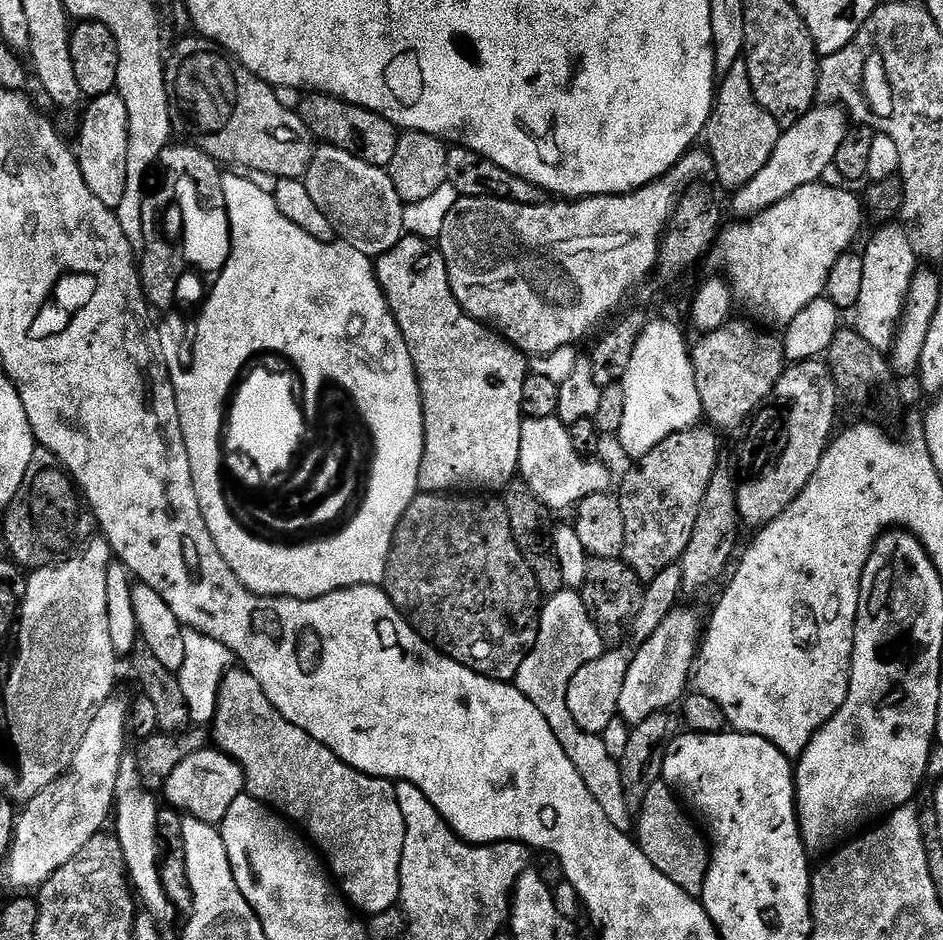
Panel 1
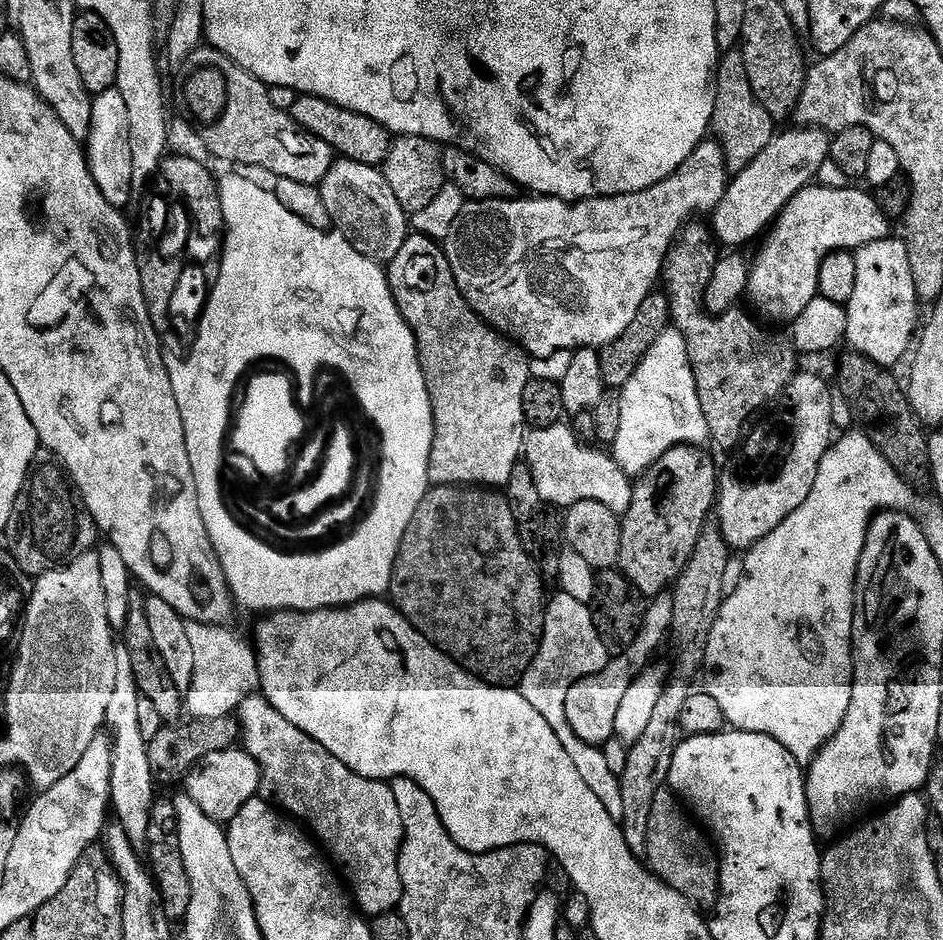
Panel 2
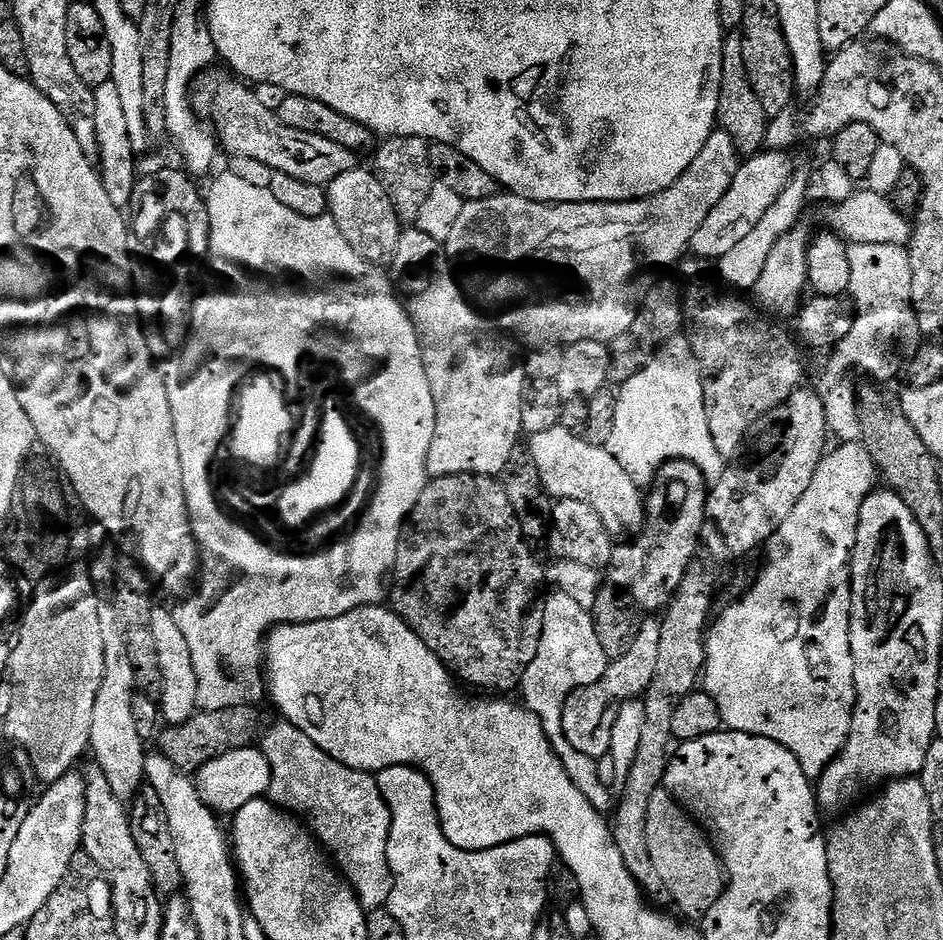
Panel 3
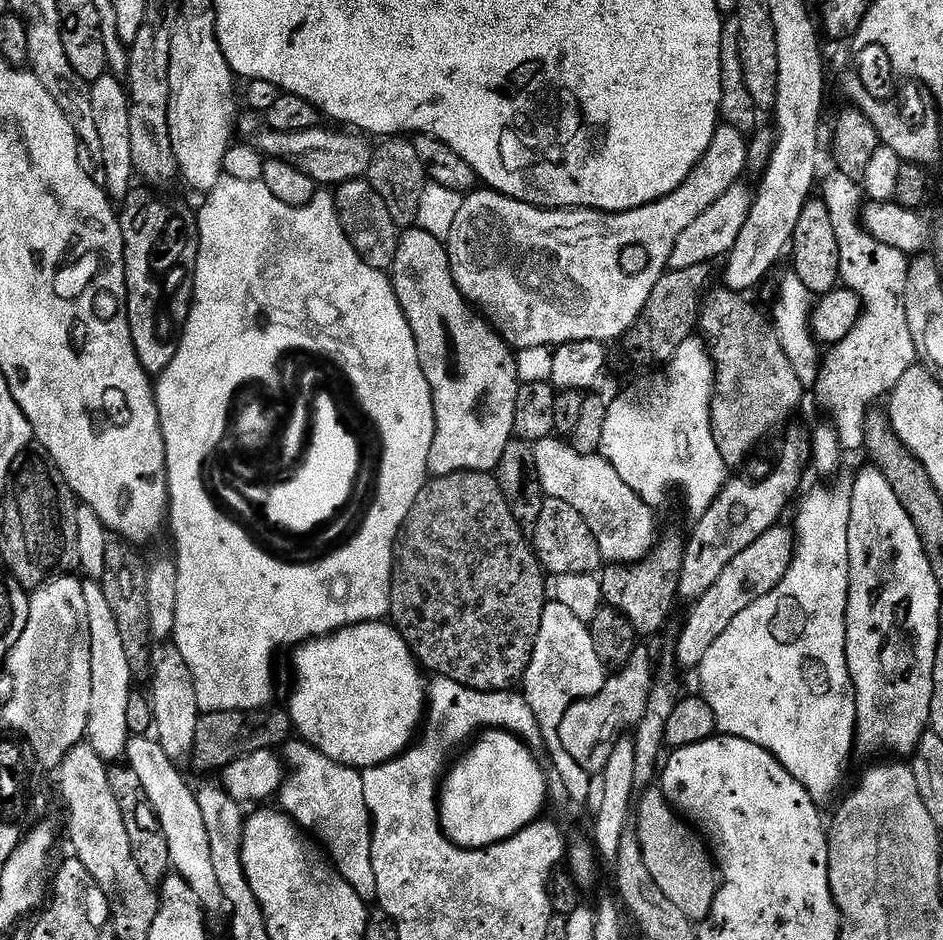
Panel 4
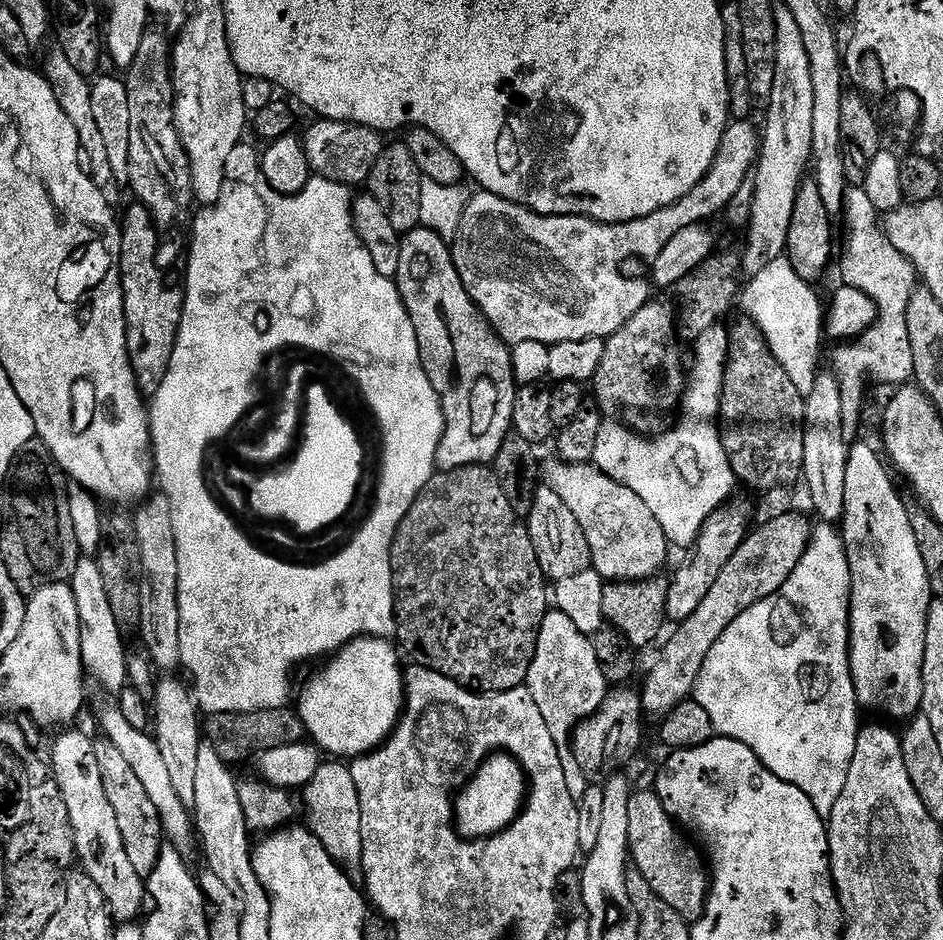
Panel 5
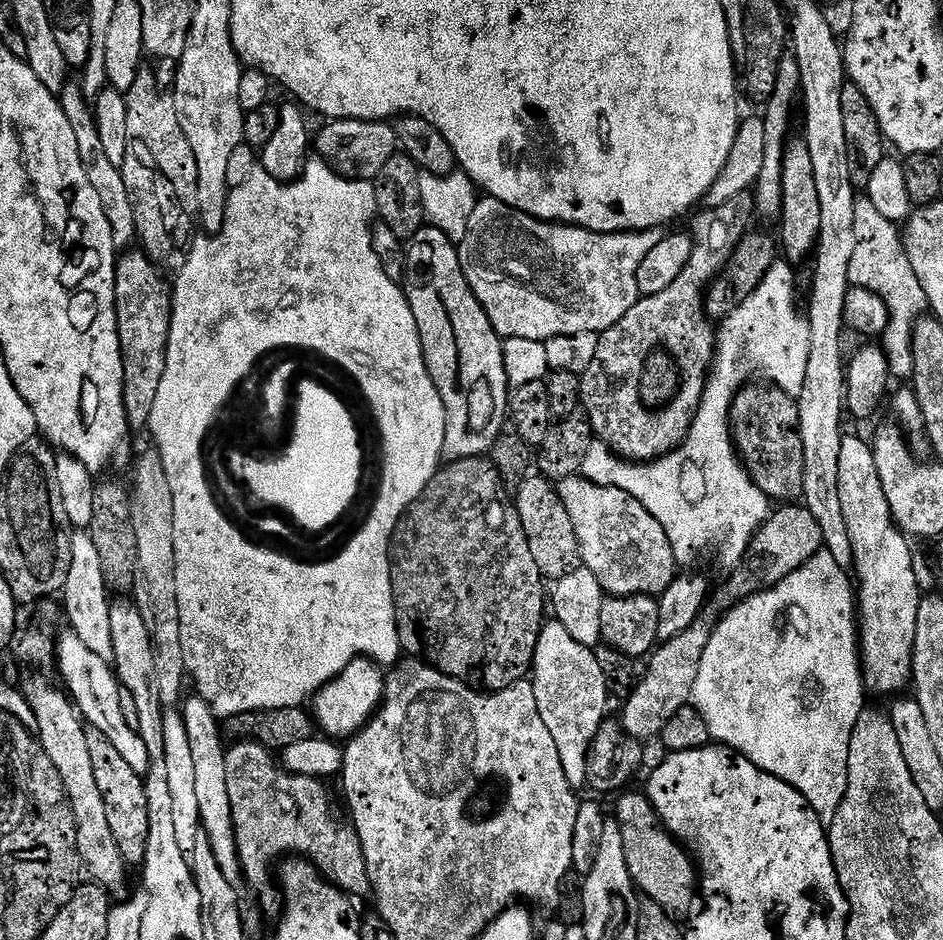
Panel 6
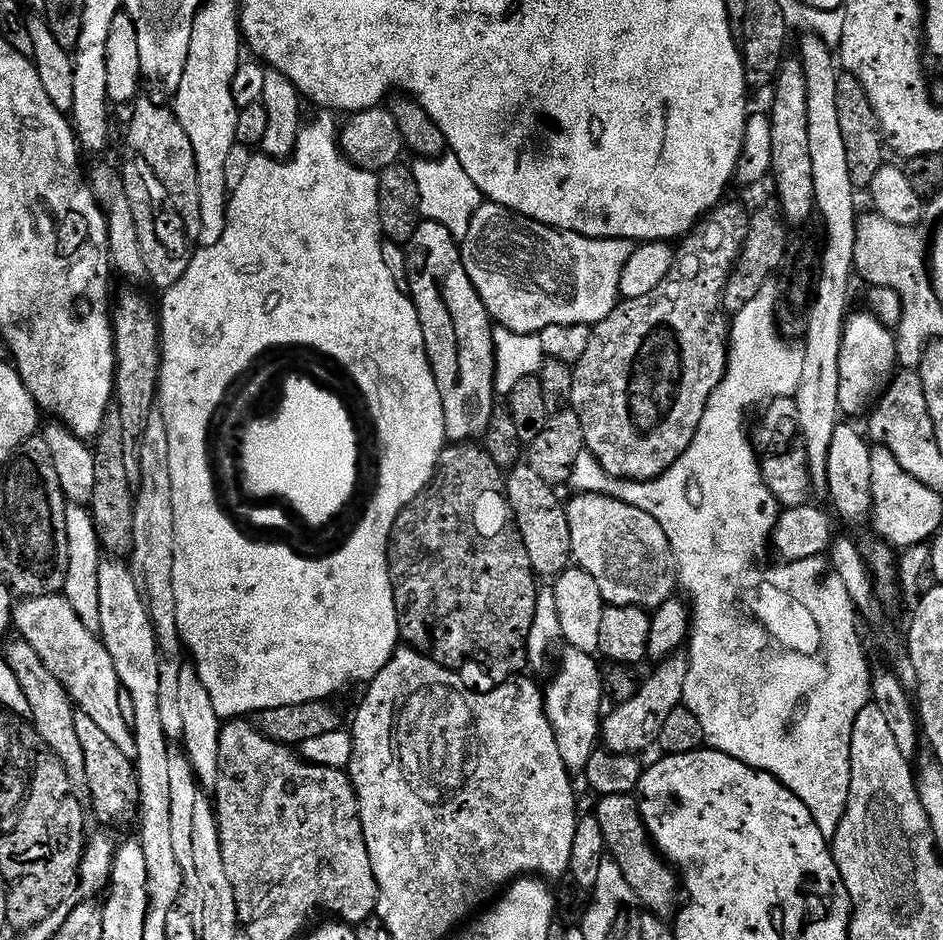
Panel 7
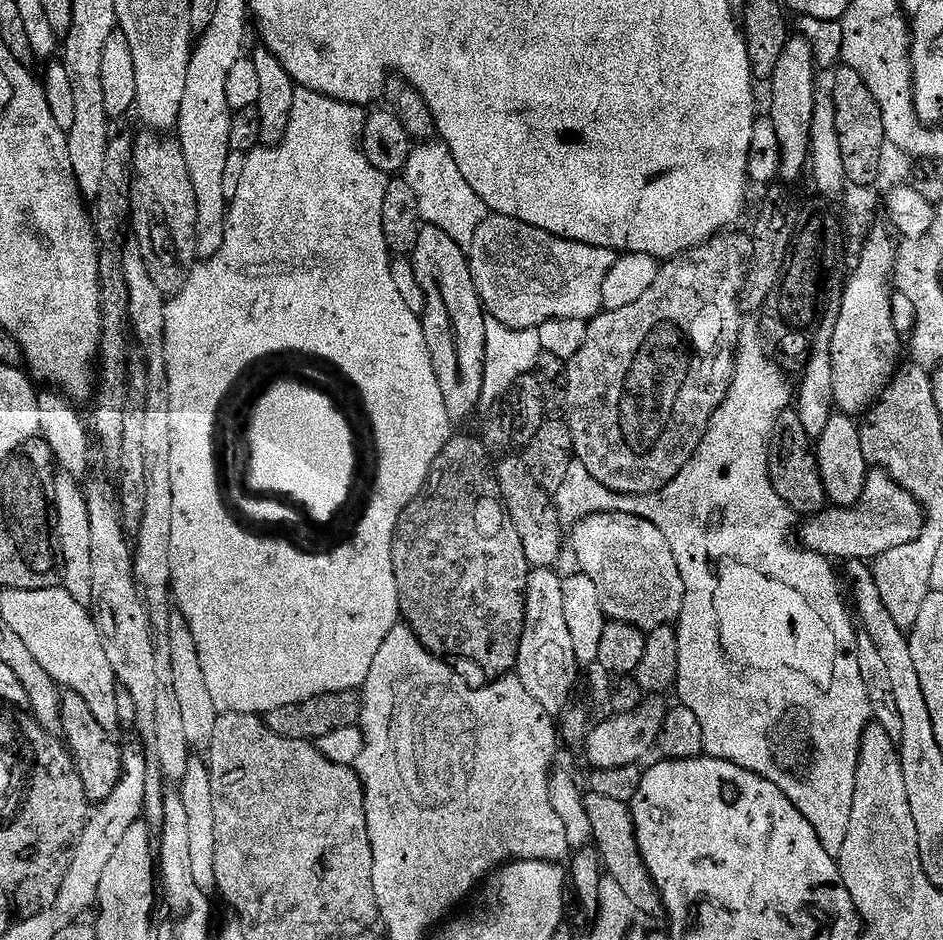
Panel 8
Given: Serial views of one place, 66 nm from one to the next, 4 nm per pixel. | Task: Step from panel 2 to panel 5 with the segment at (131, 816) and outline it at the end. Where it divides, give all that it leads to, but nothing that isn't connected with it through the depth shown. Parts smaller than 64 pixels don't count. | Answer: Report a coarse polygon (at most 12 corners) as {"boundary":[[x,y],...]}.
{"boundary":[[80,559],[84,667],[113,694],[128,684],[125,633],[110,610],[99,563]]}

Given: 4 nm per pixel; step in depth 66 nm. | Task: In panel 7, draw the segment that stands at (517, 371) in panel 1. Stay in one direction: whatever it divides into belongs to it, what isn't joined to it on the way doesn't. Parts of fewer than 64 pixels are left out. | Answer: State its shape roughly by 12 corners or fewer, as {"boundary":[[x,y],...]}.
{"boundary":[[421,219],[408,287],[452,444],[497,411],[494,321],[460,244]]}

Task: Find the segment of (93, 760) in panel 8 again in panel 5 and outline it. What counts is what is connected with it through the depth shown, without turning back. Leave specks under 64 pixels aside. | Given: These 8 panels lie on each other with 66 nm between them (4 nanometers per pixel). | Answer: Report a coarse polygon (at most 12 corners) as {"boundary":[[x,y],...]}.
{"boundary":[[95,741],[127,857],[147,878],[166,843],[150,794],[125,756]]}

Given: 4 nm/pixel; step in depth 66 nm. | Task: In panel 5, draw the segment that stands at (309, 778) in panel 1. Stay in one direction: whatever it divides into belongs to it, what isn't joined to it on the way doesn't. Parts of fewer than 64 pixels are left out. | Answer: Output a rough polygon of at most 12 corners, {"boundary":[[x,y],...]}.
{"boundary":[[321,763],[302,789],[308,831],[349,876],[362,869],[352,769]]}

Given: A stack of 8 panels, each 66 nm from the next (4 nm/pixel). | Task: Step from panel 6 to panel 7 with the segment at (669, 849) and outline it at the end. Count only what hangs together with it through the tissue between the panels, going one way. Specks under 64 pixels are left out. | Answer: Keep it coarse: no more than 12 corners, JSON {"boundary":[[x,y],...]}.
{"boundary":[[632,794],[601,796],[605,846],[641,905],[671,917],[676,869],[657,852]]}

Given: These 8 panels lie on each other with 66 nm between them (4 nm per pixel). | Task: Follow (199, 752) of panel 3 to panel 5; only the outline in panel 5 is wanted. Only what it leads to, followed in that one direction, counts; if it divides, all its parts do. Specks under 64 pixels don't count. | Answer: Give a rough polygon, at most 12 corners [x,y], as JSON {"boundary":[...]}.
{"boundary":[[299,711],[211,714],[207,743],[229,766],[305,739]]}

